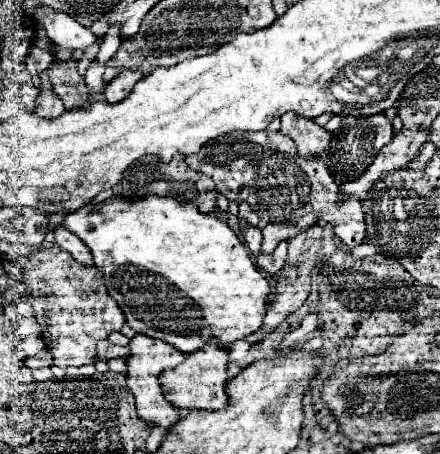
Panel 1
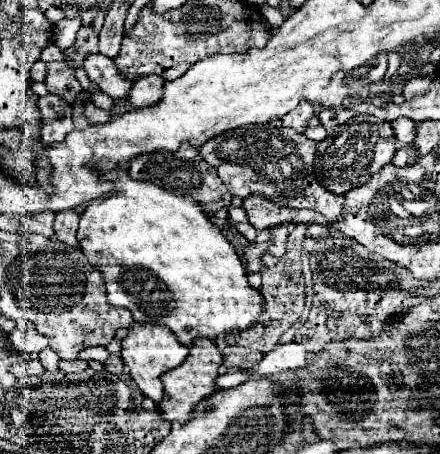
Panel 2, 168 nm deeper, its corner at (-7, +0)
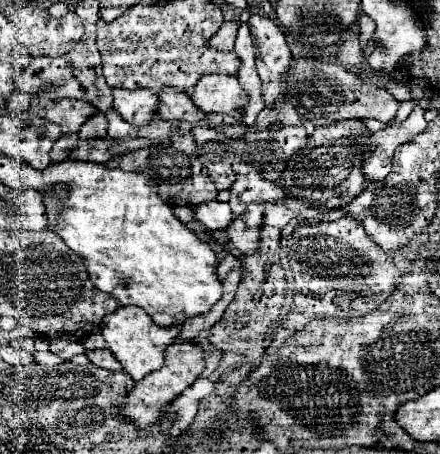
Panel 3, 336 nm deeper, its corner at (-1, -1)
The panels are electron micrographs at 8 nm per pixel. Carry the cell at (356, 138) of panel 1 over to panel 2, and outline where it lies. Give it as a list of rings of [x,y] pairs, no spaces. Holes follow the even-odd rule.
[[[354,117],[352,121],[340,125],[334,133],[330,133],[324,141],[318,143],[314,173],[324,189],[342,195],[354,187],[364,185],[374,173],[378,173],[384,165],[392,161],[394,153],[396,137],[392,133],[390,123],[384,123],[376,117]]]

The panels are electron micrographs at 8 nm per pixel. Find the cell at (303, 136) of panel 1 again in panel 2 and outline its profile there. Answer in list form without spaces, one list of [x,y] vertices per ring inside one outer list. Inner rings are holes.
[[[302,101],[296,109],[292,109],[290,113],[286,113],[282,117],[282,125],[284,127],[292,127],[298,133],[306,131],[306,121],[314,115],[314,107],[308,101]]]

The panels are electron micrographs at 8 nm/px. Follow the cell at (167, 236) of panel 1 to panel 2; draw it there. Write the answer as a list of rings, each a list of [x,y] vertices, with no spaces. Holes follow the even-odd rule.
[[[96,161],[94,169],[100,173],[100,179],[112,181],[114,189],[108,197],[88,203],[76,239],[88,261],[102,273],[108,301],[112,305],[126,307],[136,323],[148,321],[170,327],[182,345],[190,345],[196,337],[214,339],[242,331],[260,317],[260,291],[248,285],[244,263],[218,227],[208,221],[200,205],[196,205],[188,195],[174,195],[156,183],[132,179],[128,171],[114,161]]]

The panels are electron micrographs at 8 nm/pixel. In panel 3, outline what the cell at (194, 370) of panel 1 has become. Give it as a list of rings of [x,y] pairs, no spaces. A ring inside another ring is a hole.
[[[174,342],[166,350],[166,362],[160,370],[154,370],[144,376],[144,380],[134,384],[134,390],[122,400],[122,414],[136,422],[140,428],[148,428],[162,418],[162,410],[172,404],[188,386],[196,382],[196,378],[204,370],[204,350],[194,342]]]

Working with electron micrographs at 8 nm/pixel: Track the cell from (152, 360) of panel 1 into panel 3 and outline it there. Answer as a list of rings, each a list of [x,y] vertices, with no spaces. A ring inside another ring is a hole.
[[[120,306],[116,312],[108,314],[102,320],[102,336],[108,344],[108,350],[116,356],[116,360],[122,364],[124,372],[134,380],[140,382],[148,372],[158,370],[164,364],[166,348],[176,340],[180,328],[160,328],[154,326],[154,320],[150,314],[146,314],[138,306]]]

